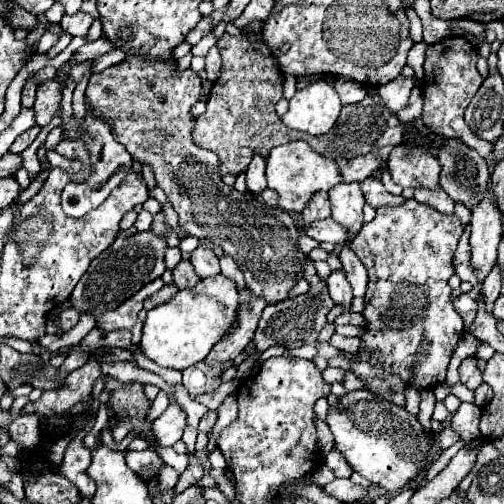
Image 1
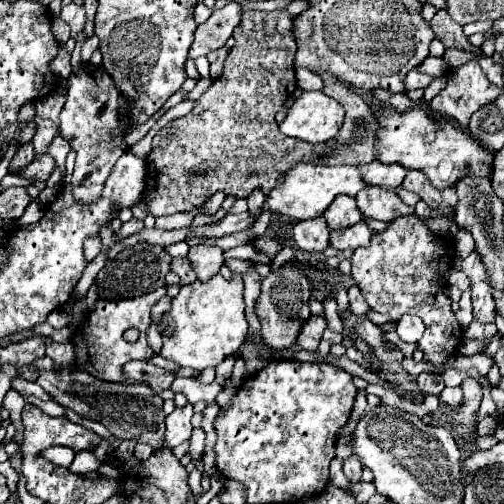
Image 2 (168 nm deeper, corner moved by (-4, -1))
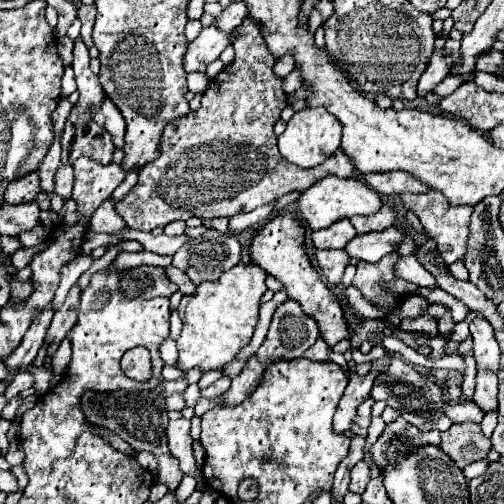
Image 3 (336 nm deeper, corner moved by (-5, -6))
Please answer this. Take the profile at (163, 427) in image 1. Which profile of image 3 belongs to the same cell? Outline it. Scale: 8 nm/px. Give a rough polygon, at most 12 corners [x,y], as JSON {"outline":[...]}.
{"outline":[[190,420],[168,422],[168,446],[184,474],[200,478]]}

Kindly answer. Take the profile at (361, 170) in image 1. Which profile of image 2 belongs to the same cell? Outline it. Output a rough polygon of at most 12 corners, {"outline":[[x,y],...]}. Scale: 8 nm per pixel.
{"outline":[[373,161],[359,171],[367,185],[397,189],[407,173],[399,163]]}

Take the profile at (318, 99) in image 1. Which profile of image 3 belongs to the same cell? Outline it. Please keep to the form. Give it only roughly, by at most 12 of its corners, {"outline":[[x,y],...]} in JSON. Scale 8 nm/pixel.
{"outline":[[326,108],[292,116],[278,148],[314,168],[338,150],[342,124]]}

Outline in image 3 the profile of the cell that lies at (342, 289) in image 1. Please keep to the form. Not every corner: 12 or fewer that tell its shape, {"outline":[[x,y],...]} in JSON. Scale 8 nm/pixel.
{"outline":[[392,354],[372,388],[406,422],[446,432],[444,392]]}

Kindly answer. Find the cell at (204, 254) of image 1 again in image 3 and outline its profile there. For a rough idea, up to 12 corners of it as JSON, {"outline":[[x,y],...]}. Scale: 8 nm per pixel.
{"outline":[[206,230],[172,256],[194,284],[240,262],[234,234]]}

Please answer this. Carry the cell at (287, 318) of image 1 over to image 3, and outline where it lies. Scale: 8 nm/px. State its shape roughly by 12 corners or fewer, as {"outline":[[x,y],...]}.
{"outline":[[322,338],[304,352],[308,360],[328,360],[328,344]]}

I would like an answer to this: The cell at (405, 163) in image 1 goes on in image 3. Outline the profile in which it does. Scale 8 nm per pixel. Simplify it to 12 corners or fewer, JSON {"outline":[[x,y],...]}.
{"outline":[[442,192],[402,194],[450,266],[466,254],[472,206]]}

